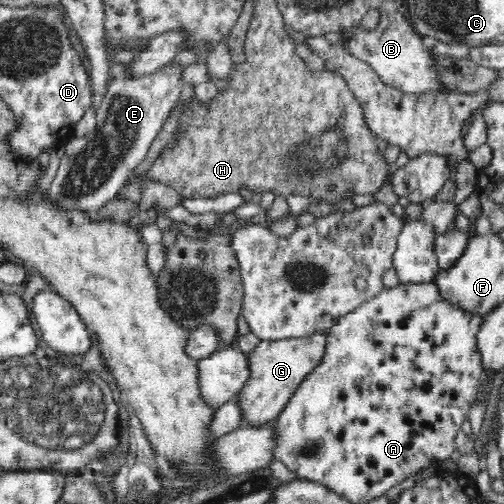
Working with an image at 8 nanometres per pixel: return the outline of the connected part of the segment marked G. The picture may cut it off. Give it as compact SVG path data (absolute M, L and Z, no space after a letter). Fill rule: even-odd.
M321 332L304 338L261 341L252 352L248 352L252 376L237 397L244 409L245 424L263 425L274 422L280 416L308 374L322 364L327 339L327 333Z

